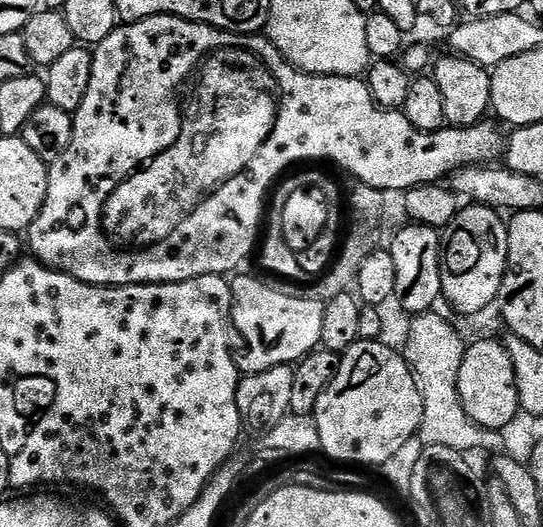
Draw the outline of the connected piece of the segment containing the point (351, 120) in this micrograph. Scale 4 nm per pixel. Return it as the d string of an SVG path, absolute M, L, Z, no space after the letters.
M152 16L146 20L135 20L126 23L124 26L119 26L111 34L107 34L107 38L103 38L103 42L96 45L96 47L92 49L92 53L91 83L87 85L87 94L83 94L83 102L79 102L79 110L73 113L71 146L67 146L67 150L63 150L63 158L55 158L55 162L49 165L47 198L43 202L43 206L39 210L35 222L29 229L27 229L27 237L29 236L29 244L27 240L27 248L28 251L29 248L33 251L30 253L32 253L36 259L40 260L45 267L54 268L55 271L67 274L71 278L75 278L84 284L99 284L103 288L122 288L128 284L174 284L175 282L187 282L191 278L199 278L200 276L225 276L233 271L233 273L236 273L238 271L236 268L239 267L240 264L252 254L252 252L254 255L255 245L259 240L259 229L263 224L263 219L261 220L261 207L265 204L265 195L268 194L269 187L276 182L277 175L279 175L280 172L287 171L292 164L297 164L300 160L330 160L331 163L338 164L343 171L350 172L355 178L354 181L371 186L375 190L383 190L387 194L394 194L393 192L404 194L411 188L418 188L421 184L435 184L444 181L446 178L452 177L454 172L461 171L462 168L492 165L494 161L496 161L493 159L495 159L496 156L498 159L503 152L503 136L500 136L500 134L489 125L489 122L482 122L475 126L471 126L470 128L451 128L446 126L432 134L417 132L415 126L411 126L411 122L407 122L404 111L378 108L371 98L368 83L366 83L364 79L356 76L310 76L308 72L303 72L300 68L295 68L292 64L286 62L274 44L261 34L254 34L252 36L234 36L231 32L221 32L219 29L212 28L206 24L193 24L189 20L181 20L177 16Z

